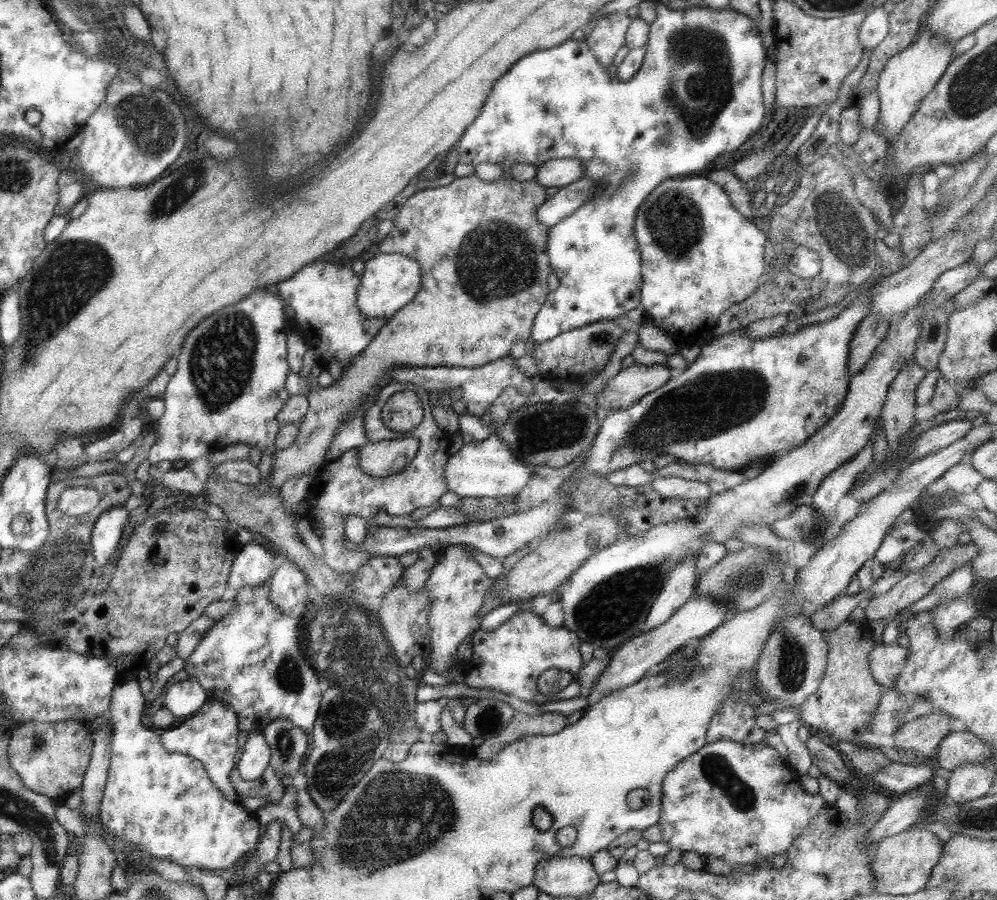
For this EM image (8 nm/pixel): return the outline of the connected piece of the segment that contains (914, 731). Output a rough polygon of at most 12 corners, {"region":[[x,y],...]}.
{"region":[[934,710],[907,720],[889,737],[895,748],[930,759],[950,732]]}

